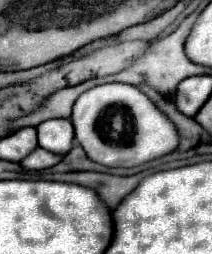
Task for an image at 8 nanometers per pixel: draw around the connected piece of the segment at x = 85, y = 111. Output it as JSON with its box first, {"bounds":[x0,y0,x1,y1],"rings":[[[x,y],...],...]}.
{"bounds":[70,84,180,168],"rings":[[[102,84],[90,88],[76,100],[70,120],[74,124],[76,140],[86,150],[88,158],[112,168],[142,166],[174,152],[176,144],[180,144],[172,120],[132,84]]]}

